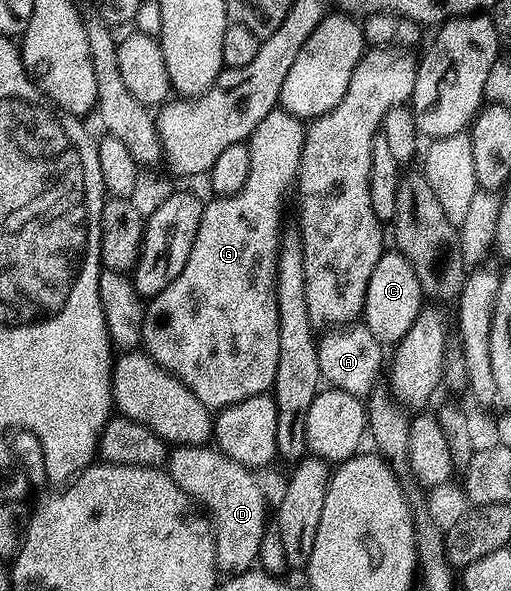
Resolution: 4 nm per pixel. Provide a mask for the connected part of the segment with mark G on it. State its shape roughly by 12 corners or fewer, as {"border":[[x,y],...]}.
{"border":[[304,122],[203,207],[142,348],[212,411],[277,375],[275,261]]}

